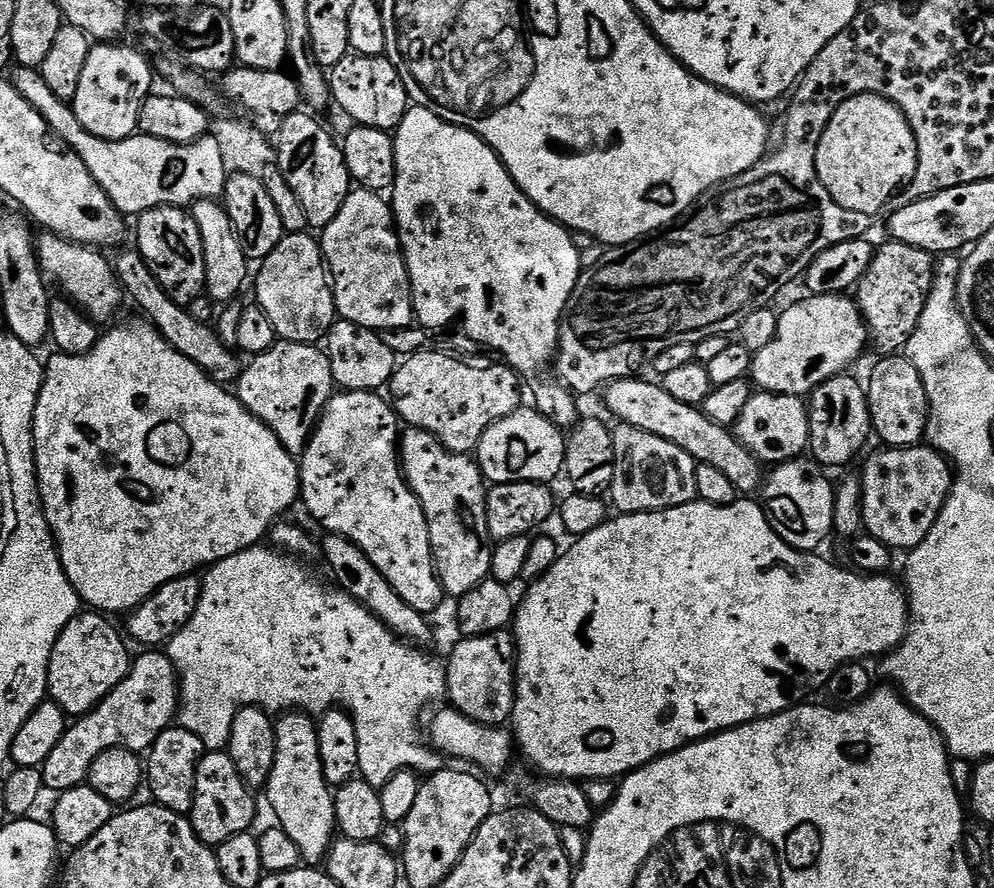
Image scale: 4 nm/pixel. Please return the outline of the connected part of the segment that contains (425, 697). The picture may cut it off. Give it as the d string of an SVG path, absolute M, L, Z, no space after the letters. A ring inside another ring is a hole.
M257 546L247 548L230 558L220 560L217 564L207 569L208 577L205 575L200 589L200 601L190 618L186 629L188 636L188 660L175 661L178 673L178 724L185 728L190 734L194 734L204 743L205 749L209 752L219 752L227 749L228 739L232 733L232 723L236 713L242 708L263 708L269 714L283 714L293 710L299 710L309 714L323 714L332 709L340 709L348 713L348 717L354 722L354 730L358 734L358 762L360 763L359 775L370 786L377 790L384 790L384 787L399 774L403 768L409 768L412 772L424 772L431 774L441 771L441 753L426 743L422 735L422 724L420 728L420 715L424 712L427 704L432 704L436 699L445 695L448 687L448 673L432 656L427 656L427 651L416 646L409 646L396 633L379 620L366 606L359 604L353 596L347 596L341 592L339 587L327 588L319 584L306 569L301 561L295 556L281 554L271 547Z

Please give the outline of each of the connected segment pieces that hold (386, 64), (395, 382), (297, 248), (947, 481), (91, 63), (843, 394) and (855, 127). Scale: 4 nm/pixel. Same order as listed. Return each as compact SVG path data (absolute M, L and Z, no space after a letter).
M349 54L330 70L332 100L357 125L392 132L408 112L408 91L398 70L384 56Z
M421 350L399 361L396 373L390 381L392 396L390 403L399 419L409 428L420 428L430 433L436 441L452 452L465 454L475 453L476 447L485 430L494 422L506 418L511 412L521 407L520 384L521 377L517 376L507 364L497 362L489 368L475 368L472 364L463 364L444 352L428 352Z
M289 232L270 250L259 268L260 273L254 276L255 303L274 322L277 337L290 344L319 345L338 319L330 273L319 239L308 232Z
M885 447L864 464L863 531L878 538L887 548L911 550L919 546L930 534L942 506L948 500L954 479L954 469L935 448Z
M100 42L92 47L86 58L86 67L82 69L82 78L78 82L78 94L71 100L72 112L76 121L87 132L103 140L126 140L140 126L140 111L148 99L152 88L152 64L136 48L123 48L120 42Z
M841 374L822 382L813 390L806 400L808 406L808 447L810 456L815 463L825 470L840 468L848 464L868 444L868 439L873 439L872 419L870 418L870 406L868 405L868 393L865 385L860 384L852 377L852 374Z
M877 92L845 97L832 110L814 146L819 181L838 206L865 218L876 215L917 174L917 139L905 114Z

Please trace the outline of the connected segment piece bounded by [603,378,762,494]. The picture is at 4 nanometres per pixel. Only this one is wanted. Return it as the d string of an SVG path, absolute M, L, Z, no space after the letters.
M641 378L613 380L603 389L604 404L617 417L621 424L629 424L638 430L646 430L646 434L658 434L658 438L666 438L666 442L674 442L674 446L682 446L686 454L696 459L697 464L715 466L730 482L734 482L737 493L752 494L762 484L760 476L761 461L751 452L747 452L742 442L737 440L729 429L718 426L697 405L677 402L659 383L651 384Z

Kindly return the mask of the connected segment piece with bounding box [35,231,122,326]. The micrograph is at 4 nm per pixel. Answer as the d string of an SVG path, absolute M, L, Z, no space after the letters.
M45 231L43 233L43 235L44 235L44 237L42 237L41 240L39 237L39 239L37 239L35 241L35 245L36 245L36 257L38 258L38 262L40 263L40 270L41 270L41 272L44 273L45 281L51 282L53 285L55 285L54 283L60 284L61 290L65 292L65 293L64 292L61 292L61 293L63 293L63 295L65 297L67 297L67 299L69 301L71 301L71 303L74 304L76 306L76 308L81 310L85 314L85 316L87 316L88 319L90 319L92 321L92 323L94 323L94 325L104 326L104 325L107 325L109 322L112 322L112 321L107 322L107 320L114 319L116 316L116 311L118 311L120 308L120 296L121 296L121 300L122 300L122 289L120 287L119 280L117 280L117 278L116 278L116 274L115 274L113 265L110 263L110 260L107 260L107 258L104 257L107 255L101 254L99 251L97 251L97 249L95 249L91 246L85 246L83 244L73 244L72 241L64 240L63 238L61 238L61 236L55 236L55 234L53 234L53 232Z

